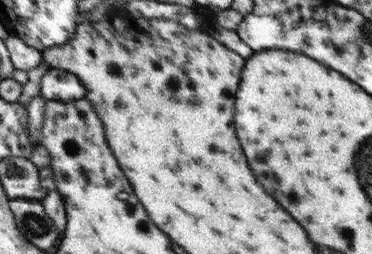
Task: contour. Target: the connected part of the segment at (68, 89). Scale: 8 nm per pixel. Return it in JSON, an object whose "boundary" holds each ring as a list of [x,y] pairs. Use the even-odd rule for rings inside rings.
{"boundary":[[[52,67],[43,78],[43,95],[52,101],[75,102],[87,98],[89,90],[76,73]]]}

